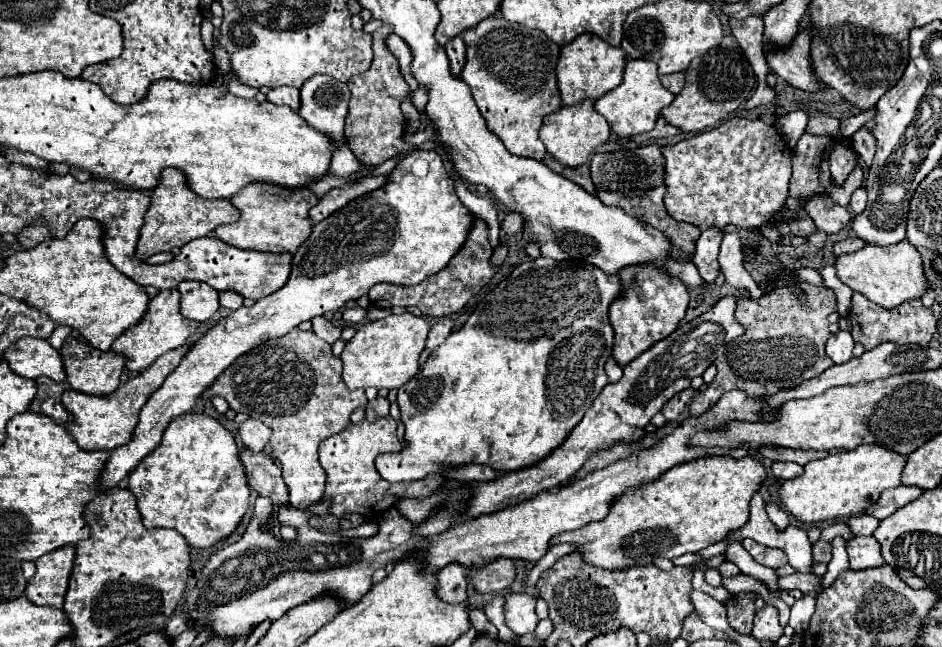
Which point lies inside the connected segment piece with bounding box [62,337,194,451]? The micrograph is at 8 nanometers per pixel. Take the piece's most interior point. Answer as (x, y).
(101, 422)

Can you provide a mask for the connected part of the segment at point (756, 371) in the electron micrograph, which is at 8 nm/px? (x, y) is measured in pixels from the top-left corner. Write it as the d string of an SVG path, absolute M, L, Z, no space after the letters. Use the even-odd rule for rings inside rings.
M800 283L808 295L808 303L796 303L788 295L788 287L772 289L758 301L740 299L736 307L736 321L744 327L744 333L732 343L722 357L714 361L718 375L704 393L698 393L690 403L690 415L704 415L710 411L724 393L740 389L746 395L764 399L778 391L796 387L798 383L818 377L824 369L832 367L832 359L824 351L824 343L830 337L828 315L838 309L836 295L826 287Z

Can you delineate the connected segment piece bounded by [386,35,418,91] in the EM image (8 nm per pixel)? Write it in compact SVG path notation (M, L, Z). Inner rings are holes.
M388 35L386 37L386 47L392 51L392 55L398 59L400 67L402 67L402 73L406 77L406 81L410 83L410 89L414 91L418 85L416 85L416 79L412 79L410 71L408 71L408 61L410 61L410 51L408 51L408 45L398 37L398 35Z

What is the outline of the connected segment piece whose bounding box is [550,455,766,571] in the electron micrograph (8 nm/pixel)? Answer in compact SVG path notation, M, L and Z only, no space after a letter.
M700 457L674 465L656 481L626 489L614 499L608 515L596 523L588 523L572 533L550 539L550 547L572 543L584 563L602 569L644 567L656 559L676 559L684 553L702 551L724 539L730 531L740 529L748 521L750 499L760 489L766 471L752 457Z

